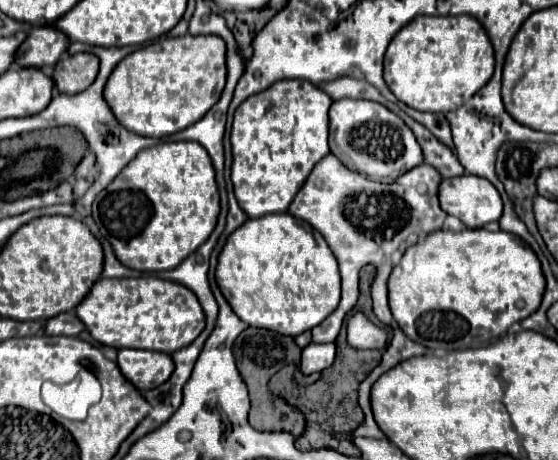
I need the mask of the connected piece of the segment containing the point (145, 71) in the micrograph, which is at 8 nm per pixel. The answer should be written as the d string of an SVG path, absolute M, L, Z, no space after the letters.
M215 35L161 39L129 53L117 63L105 83L103 99L109 103L115 119L131 133L165 137L183 131L193 125L195 119L201 119L203 111L219 99L227 77L223 51L225 43Z

